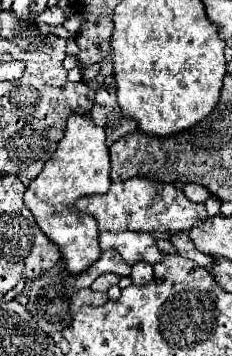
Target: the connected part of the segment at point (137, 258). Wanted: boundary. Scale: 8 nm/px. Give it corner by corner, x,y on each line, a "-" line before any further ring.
101,232
101,250
117,250
127,264
149,262
157,264
163,252
155,246
155,238
149,232

